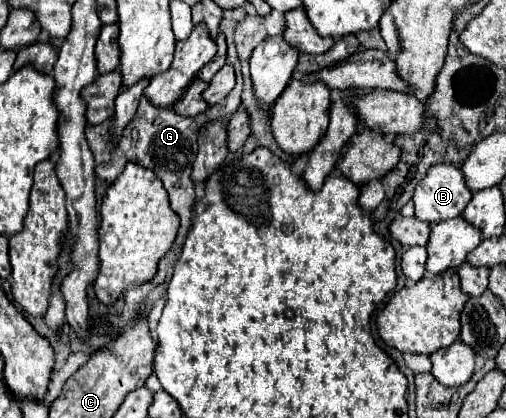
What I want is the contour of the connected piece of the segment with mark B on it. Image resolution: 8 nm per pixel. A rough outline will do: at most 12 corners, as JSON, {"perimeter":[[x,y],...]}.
{"perimeter":[[434,164],[414,192],[416,216],[456,218],[472,200],[454,164]]}

